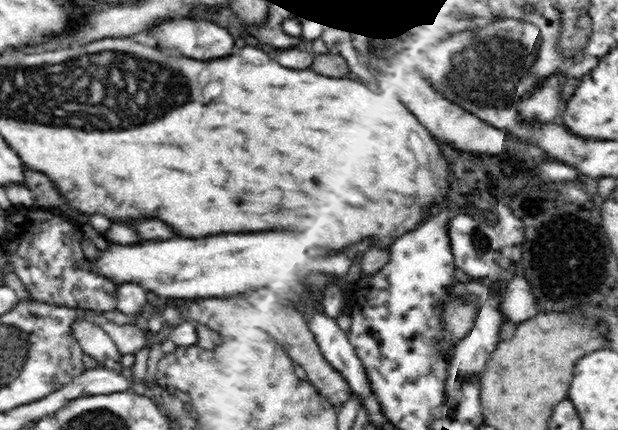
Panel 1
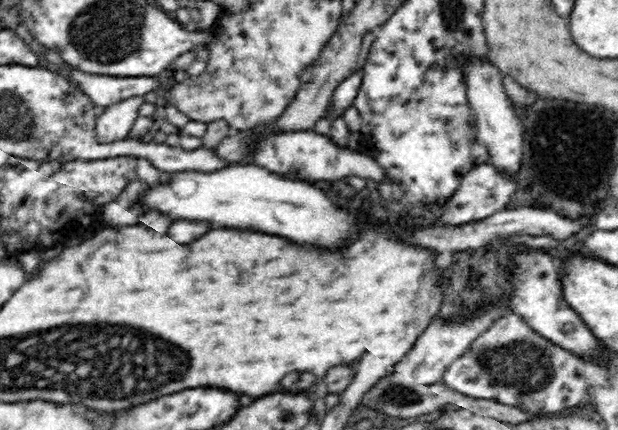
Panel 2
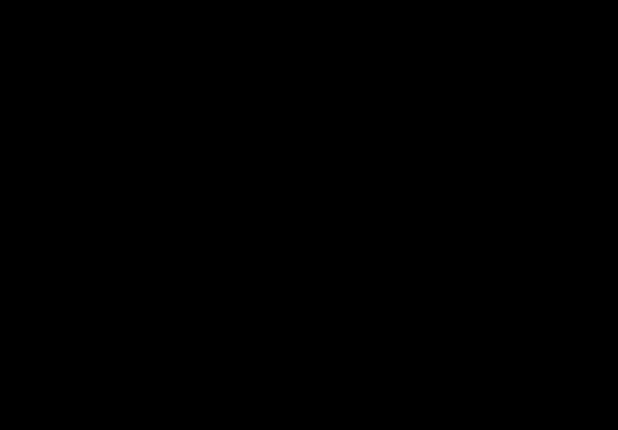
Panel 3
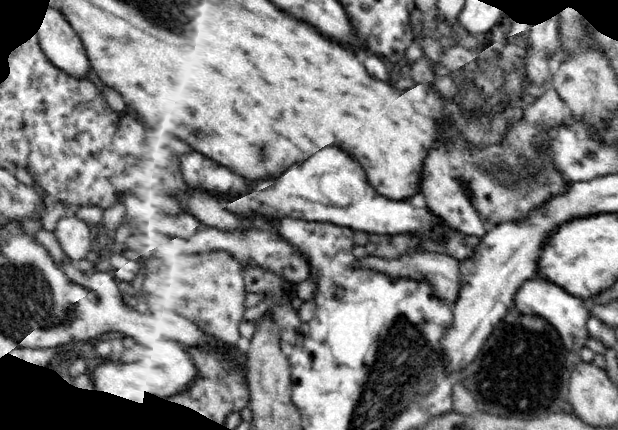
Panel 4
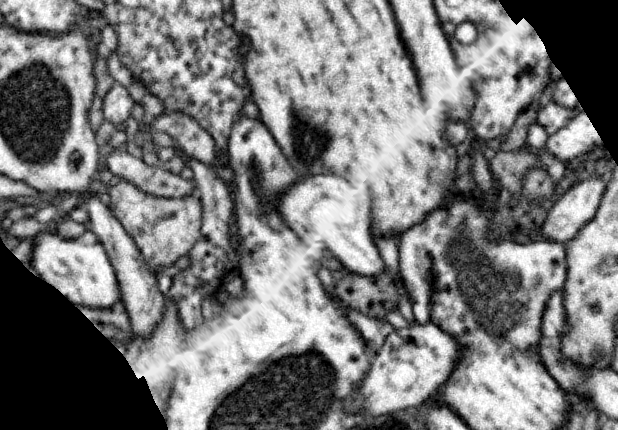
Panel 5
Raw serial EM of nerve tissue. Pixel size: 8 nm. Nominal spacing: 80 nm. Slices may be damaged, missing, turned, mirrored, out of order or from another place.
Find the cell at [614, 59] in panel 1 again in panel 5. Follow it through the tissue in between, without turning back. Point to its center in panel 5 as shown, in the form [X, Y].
[489, 296]

